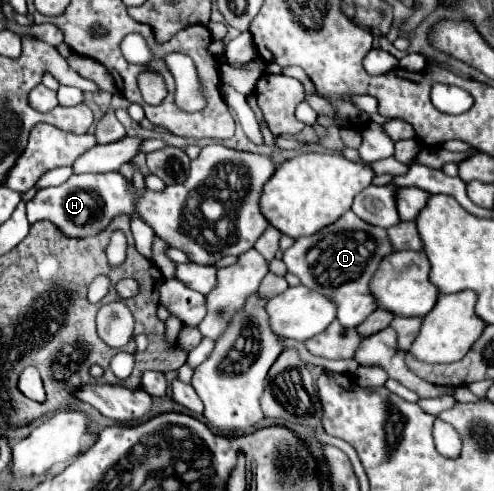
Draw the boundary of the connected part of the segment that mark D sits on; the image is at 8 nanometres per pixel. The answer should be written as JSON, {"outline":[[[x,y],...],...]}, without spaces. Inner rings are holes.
{"outline":[[[345,212],[337,222],[325,226],[317,234],[297,238],[295,244],[285,250],[283,262],[287,264],[289,272],[299,276],[303,286],[315,292],[323,292],[325,296],[335,300],[339,322],[347,328],[353,328],[377,310],[375,298],[369,290],[369,282],[379,262],[393,252],[395,250],[387,238],[385,228],[367,224],[353,212]]]}

